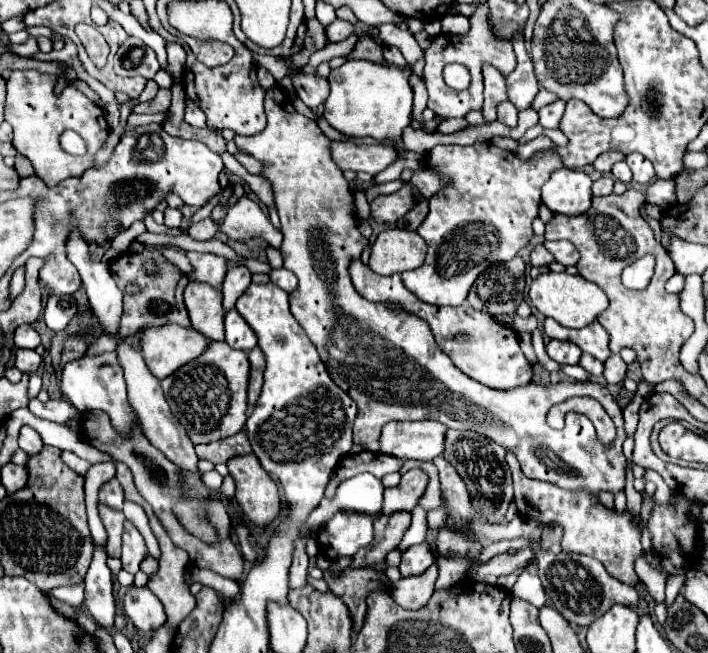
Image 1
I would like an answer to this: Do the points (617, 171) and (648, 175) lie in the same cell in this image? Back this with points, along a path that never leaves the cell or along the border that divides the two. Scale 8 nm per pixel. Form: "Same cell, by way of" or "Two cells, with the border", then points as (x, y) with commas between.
Two cells, with the border (625, 160), (627, 166), (631, 169), (631, 172), (633, 173), (633, 180)

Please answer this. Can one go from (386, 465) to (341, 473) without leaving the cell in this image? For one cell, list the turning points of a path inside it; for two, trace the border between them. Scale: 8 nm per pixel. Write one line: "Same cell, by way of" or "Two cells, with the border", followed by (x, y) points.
Same cell, by way of (377, 466)

